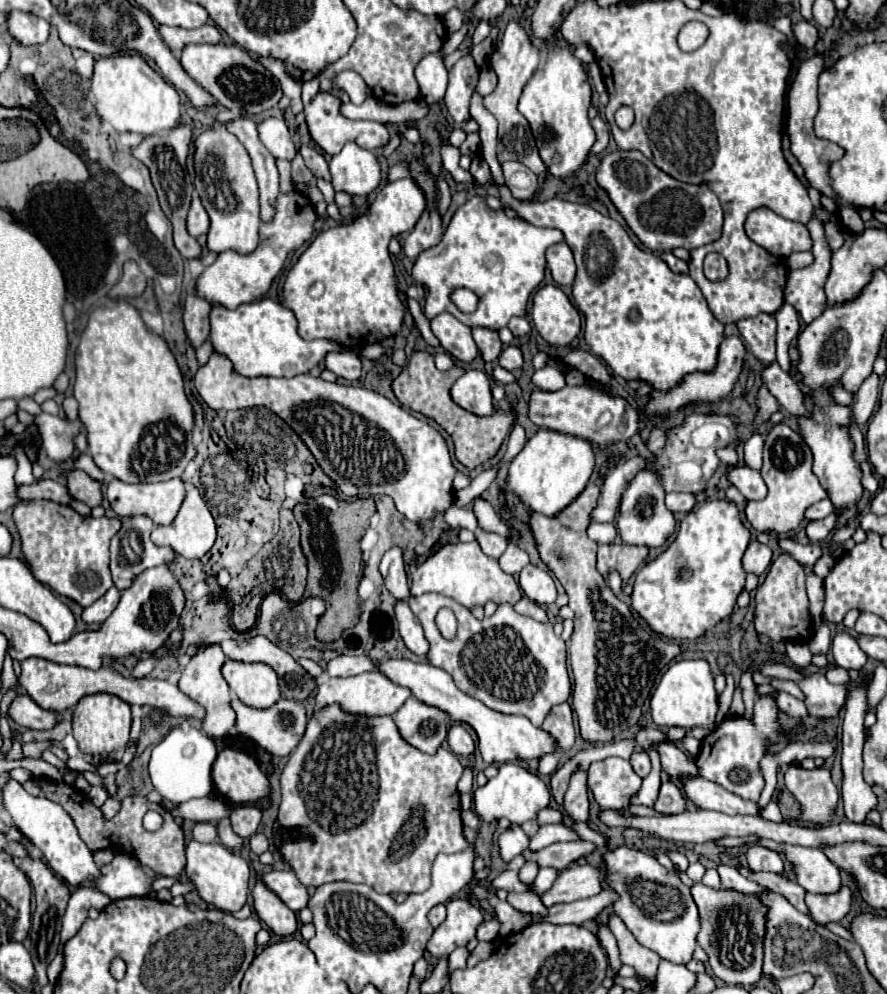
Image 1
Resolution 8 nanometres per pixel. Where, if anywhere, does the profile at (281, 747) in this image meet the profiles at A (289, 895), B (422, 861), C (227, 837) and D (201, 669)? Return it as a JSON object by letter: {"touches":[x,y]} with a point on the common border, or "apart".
{"A":"apart","B":{"touches":[302,735]},"C":"apart","D":{"touches":[233,712]}}

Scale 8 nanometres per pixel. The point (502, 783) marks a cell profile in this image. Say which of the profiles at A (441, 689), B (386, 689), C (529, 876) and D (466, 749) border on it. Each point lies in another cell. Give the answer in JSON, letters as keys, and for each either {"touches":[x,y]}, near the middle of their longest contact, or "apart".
{"A":{"touches":[509,761]},"B":"apart","C":"apart","D":"apart"}

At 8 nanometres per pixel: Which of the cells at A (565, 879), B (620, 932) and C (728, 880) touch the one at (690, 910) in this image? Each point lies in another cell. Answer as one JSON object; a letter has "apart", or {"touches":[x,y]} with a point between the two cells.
{"A":{"touches":[603,879]},"B":{"touches":[636,938]},"C":"apart"}

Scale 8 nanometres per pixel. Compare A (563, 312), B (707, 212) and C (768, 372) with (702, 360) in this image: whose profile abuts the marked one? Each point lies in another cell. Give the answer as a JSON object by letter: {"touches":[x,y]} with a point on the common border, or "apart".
{"A":{"touches":[577,309]},"B":{"touches":[653,251]},"C":"apart"}

